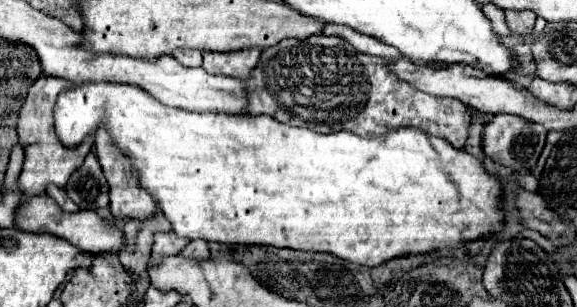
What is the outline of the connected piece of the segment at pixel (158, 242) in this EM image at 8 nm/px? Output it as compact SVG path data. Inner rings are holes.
M169 231L169 233L157 233L155 235L155 243L153 243L151 261L159 261L159 257L179 255L187 243L189 243L187 239L177 237L173 231Z

